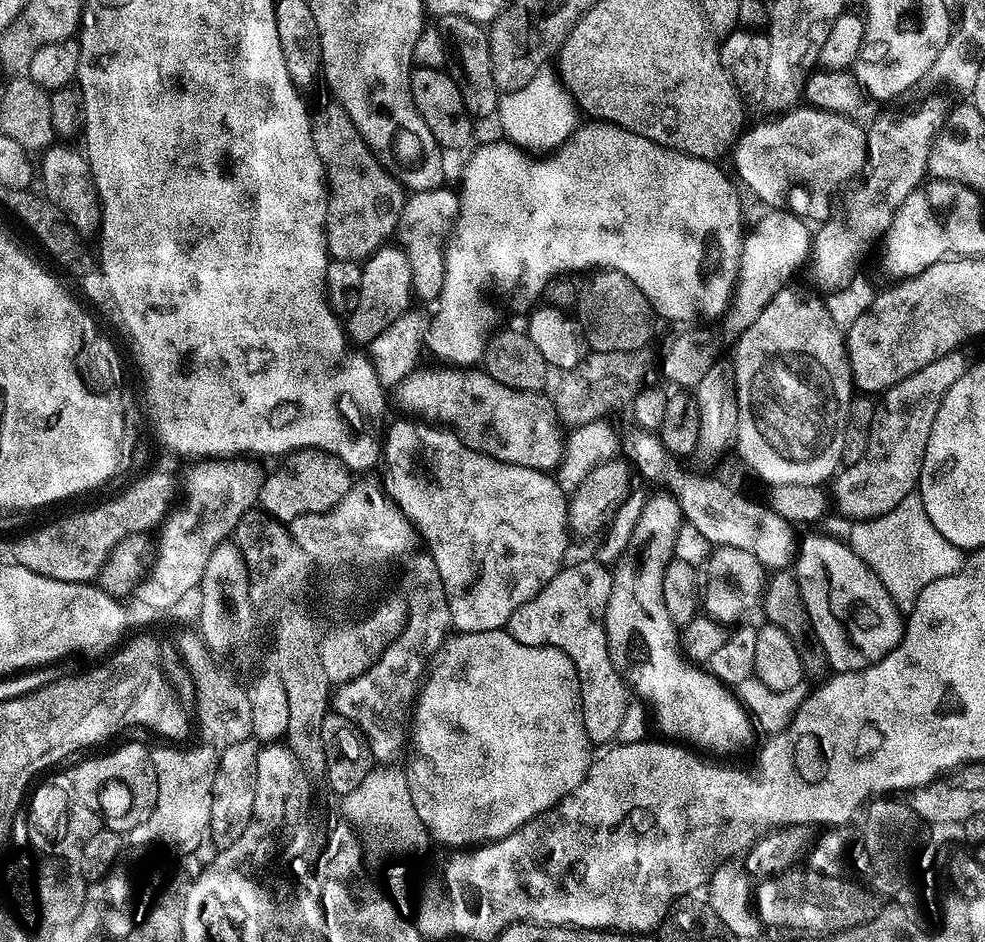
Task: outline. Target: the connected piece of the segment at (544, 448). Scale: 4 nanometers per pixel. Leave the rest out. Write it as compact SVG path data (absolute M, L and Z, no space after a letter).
M425 366L417 367L416 371L407 376L400 384L397 384L394 389L394 404L401 408L401 413L407 414L412 418L419 418L424 422L435 422L440 426L447 426L451 431L455 432L459 436L460 441L466 446L470 446L475 452L485 452L490 458L495 460L501 460L507 464L517 464L518 466L526 466L527 468L533 468L539 472L548 472L552 470L552 467L560 460L560 455L565 455L566 444L556 430L558 429L558 421L556 418L556 406L551 399L547 400L547 395L544 392L523 392L522 390L514 390L510 386L502 386L502 382L498 382L494 378L490 378L488 373L483 370L477 370L472 366L436 366L440 368L424 368Z

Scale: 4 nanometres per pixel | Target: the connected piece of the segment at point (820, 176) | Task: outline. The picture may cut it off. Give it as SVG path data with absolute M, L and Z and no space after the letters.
M797 106L773 120L773 124L741 131L730 156L736 163L739 183L772 208L788 199L794 215L827 221L832 191L839 184L847 185L847 180L865 167L867 131L860 129L855 119L811 106Z

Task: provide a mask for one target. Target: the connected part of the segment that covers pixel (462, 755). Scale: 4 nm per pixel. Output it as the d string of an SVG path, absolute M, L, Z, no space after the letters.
M504 628L485 632L456 632L449 635L444 644L430 657L430 663L426 668L426 679L417 691L416 703L410 717L408 765L403 765L402 771L409 786L410 801L413 802L418 817L428 828L429 837L440 844L450 844L452 848L460 848L508 836L528 820L533 820L543 812L549 812L559 800L566 798L566 794L574 790L574 786L578 786L578 782L582 782L582 778L586 778L590 763L588 748L590 749L590 741L582 718L578 674L574 670L574 662L570 662L570 658L562 654L562 650L542 646L522 646L522 642L515 640Z

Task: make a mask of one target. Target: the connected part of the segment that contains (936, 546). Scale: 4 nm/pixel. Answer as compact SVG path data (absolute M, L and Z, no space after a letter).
M918 494L902 498L890 514L882 514L873 520L857 520L851 527L846 535L848 547L858 554L858 558L862 558L862 562L866 562L882 586L886 586L901 614L912 611L914 602L918 602L918 594L922 594L930 582L954 574L966 559L962 549L946 542L946 538L934 530L930 518L926 518L926 510Z

